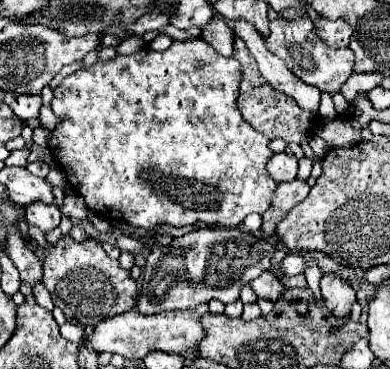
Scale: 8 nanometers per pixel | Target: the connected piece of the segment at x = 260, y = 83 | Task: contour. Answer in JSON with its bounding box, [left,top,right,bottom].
[234,38,322,144]

